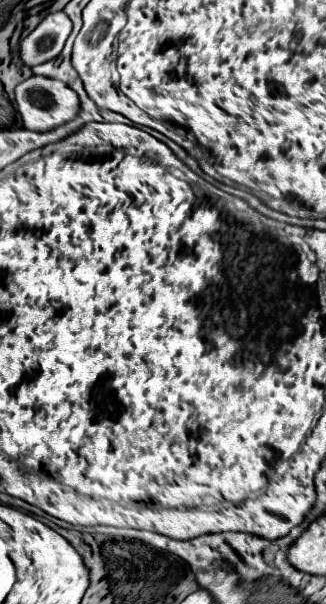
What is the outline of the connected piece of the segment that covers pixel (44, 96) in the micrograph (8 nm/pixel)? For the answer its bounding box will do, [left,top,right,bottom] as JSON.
[16,75,80,133]

